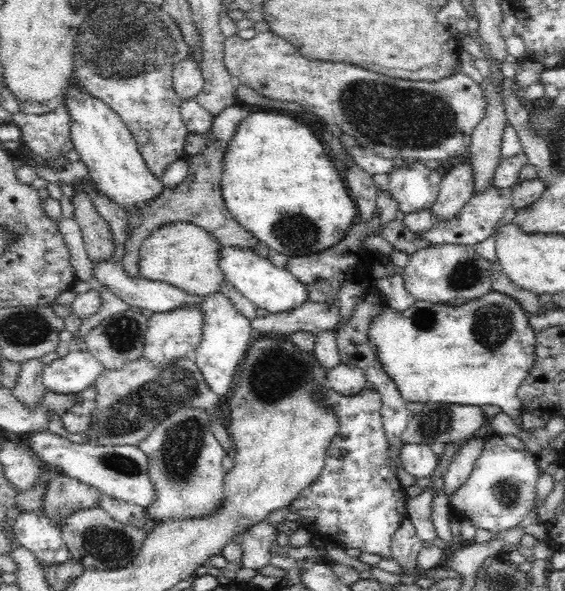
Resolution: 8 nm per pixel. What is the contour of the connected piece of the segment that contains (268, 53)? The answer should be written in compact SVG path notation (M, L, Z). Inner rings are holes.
M269 31L245 40L238 35L226 38L224 63L234 86L240 83L253 89L262 97L274 101L298 103L302 109L313 113L325 125L338 125L347 135L352 135L359 146L376 152L385 159L409 159L423 162L429 159L451 159L467 156L472 133L485 115L487 100L484 85L477 84L467 74L457 69L455 75L439 81L405 81L374 71L361 69L349 63L335 63L306 59L292 43Z

